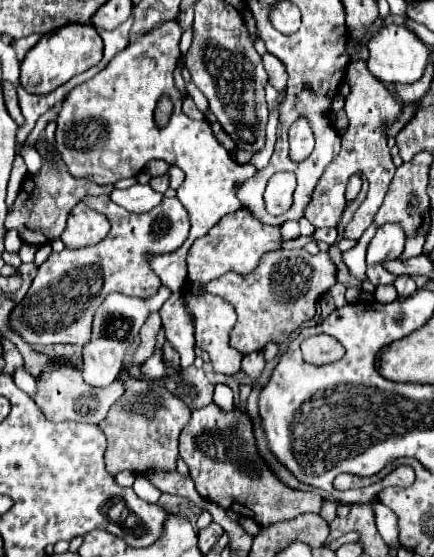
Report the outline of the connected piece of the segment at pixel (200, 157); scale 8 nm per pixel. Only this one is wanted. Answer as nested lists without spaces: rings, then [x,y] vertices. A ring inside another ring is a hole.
[[[167,21],[129,43],[103,71],[67,93],[57,115],[55,131],[55,149],[67,171],[77,179],[87,179],[97,185],[115,183],[117,179],[139,175],[151,159],[163,159],[185,171],[185,181],[176,190],[176,197],[191,219],[189,237],[173,255],[161,255],[151,261],[151,269],[161,283],[175,293],[181,291],[181,283],[185,283],[185,257],[193,241],[205,235],[223,215],[241,207],[241,201],[235,197],[235,187],[257,171],[253,165],[239,165],[215,139],[207,121],[193,121],[181,111],[185,97],[175,87],[173,79],[181,53],[179,39],[181,25],[177,21]],[[165,93],[173,99],[175,109],[169,125],[157,129],[153,111],[159,97]]]

